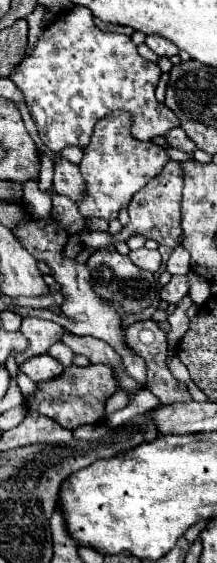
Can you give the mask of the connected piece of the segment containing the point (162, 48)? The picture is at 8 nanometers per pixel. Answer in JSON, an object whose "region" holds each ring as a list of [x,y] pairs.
{"region":[[[147,35],[145,43],[147,43],[147,47],[149,47],[151,51],[155,51],[159,57],[173,57],[173,55],[179,53],[179,49],[177,49],[173,43],[169,43],[165,37],[161,37],[161,35]]]}

